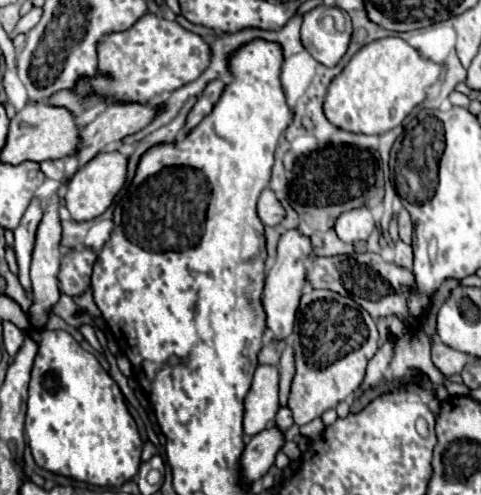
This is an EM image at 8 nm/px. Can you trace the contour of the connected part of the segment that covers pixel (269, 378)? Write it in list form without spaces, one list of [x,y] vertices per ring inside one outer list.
[[[260,364],[254,372],[252,388],[244,398],[244,434],[254,436],[274,424],[278,404],[278,380],[276,366]]]

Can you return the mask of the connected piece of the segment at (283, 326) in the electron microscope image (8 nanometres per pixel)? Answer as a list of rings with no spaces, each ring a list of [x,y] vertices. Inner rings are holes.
[[[298,228],[286,230],[278,242],[278,258],[272,266],[272,270],[266,274],[266,284],[264,284],[264,310],[268,314],[268,328],[274,332],[276,338],[286,338],[296,322],[296,308],[300,304],[302,288],[306,284],[306,266],[304,262],[312,254],[312,242],[306,234],[302,234]]]

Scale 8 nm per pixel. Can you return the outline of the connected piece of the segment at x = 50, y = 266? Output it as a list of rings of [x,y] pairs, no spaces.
[[[58,196],[52,198],[52,204],[48,206],[48,210],[44,212],[44,218],[38,226],[38,234],[36,234],[36,246],[34,246],[34,254],[32,254],[32,266],[30,266],[30,278],[32,278],[32,312],[30,312],[30,320],[36,328],[44,328],[46,324],[46,312],[52,304],[58,302],[60,290],[58,290],[58,280],[56,280],[56,272],[60,266],[60,218],[58,218],[58,206],[60,200]]]

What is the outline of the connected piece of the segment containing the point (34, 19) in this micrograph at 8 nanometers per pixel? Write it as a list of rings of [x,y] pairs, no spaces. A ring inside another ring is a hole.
[[[32,8],[26,16],[20,18],[20,22],[18,22],[18,26],[14,28],[14,32],[10,34],[10,38],[16,38],[18,34],[26,34],[28,30],[32,30],[32,28],[38,24],[40,16],[42,16],[42,8]]]

